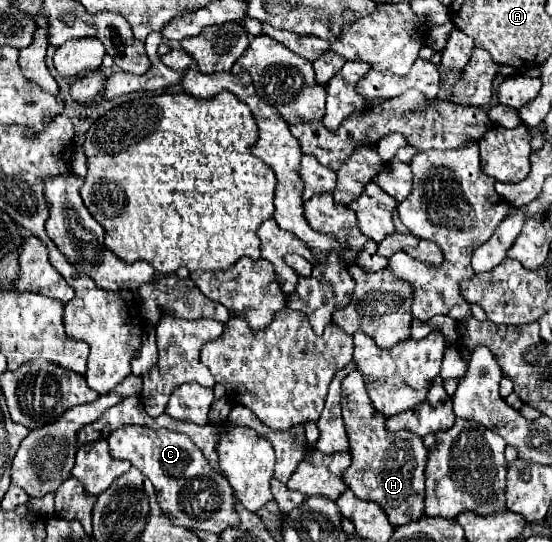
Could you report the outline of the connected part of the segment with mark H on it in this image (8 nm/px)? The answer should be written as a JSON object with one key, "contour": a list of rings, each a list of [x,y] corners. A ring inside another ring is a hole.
{"contour":[[[359,372],[345,376],[341,384],[341,408],[347,436],[351,442],[351,466],[343,472],[343,482],[361,500],[377,502],[387,514],[391,526],[403,526],[419,520],[425,514],[425,462],[427,450],[417,434],[407,430],[389,432],[383,428],[385,416],[379,414],[365,392],[365,382]]]}

